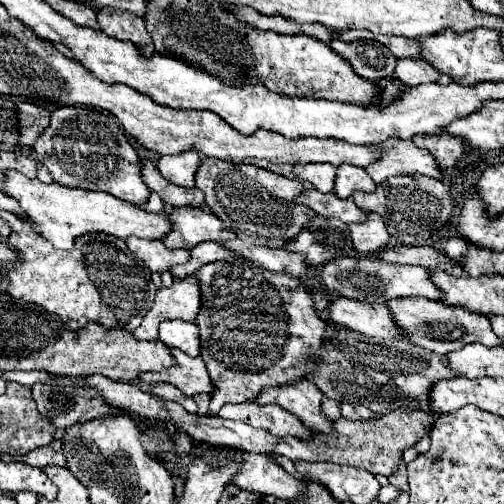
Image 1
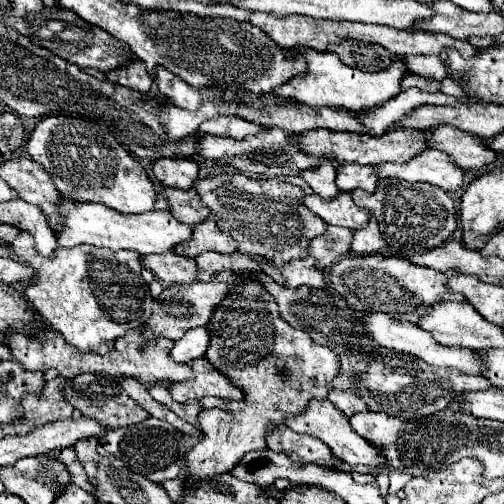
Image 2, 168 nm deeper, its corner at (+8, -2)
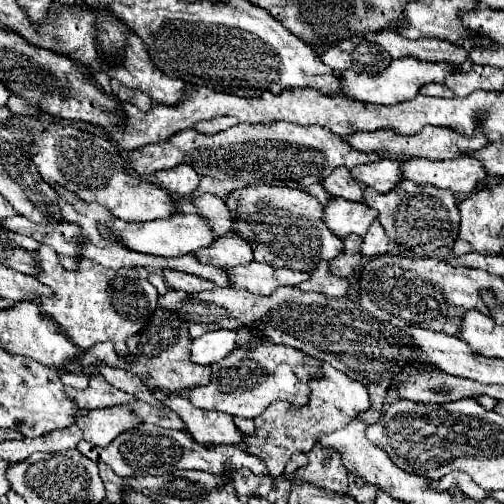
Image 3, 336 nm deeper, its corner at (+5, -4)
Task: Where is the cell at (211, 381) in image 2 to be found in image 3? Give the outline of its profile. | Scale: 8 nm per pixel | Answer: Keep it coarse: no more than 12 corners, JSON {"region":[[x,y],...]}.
{"region":[[255,343],[211,365],[195,407],[237,417],[307,403],[317,359]]}

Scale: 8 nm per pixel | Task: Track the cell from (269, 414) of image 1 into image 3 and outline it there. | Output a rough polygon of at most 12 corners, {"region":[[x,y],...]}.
{"region":[[315,445],[309,463],[295,471],[297,479],[347,491],[347,469],[337,451]]}

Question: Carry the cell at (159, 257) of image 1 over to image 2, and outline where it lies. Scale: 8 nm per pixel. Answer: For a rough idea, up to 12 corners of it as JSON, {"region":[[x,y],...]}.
{"region":[[172,251],[140,257],[166,285],[196,283],[194,259]]}

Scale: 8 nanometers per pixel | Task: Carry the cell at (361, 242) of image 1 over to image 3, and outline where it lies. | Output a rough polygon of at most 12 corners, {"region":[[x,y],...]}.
{"region":[[373,221],[361,243],[365,257],[393,251],[379,221]]}

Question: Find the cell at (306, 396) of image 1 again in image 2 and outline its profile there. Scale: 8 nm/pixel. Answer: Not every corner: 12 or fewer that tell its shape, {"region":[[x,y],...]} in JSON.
{"region":[[330,401],[288,417],[296,433],[318,437],[348,465],[390,471],[386,457],[352,431]]}

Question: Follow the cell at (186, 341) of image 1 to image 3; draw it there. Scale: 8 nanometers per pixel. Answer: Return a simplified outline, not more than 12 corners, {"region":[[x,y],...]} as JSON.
{"region":[[235,331],[191,341],[191,359],[211,365],[235,349]]}

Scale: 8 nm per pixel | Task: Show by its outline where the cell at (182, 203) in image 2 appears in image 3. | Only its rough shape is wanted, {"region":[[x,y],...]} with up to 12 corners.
{"region":[[205,193],[191,201],[217,237],[233,229],[223,199]]}

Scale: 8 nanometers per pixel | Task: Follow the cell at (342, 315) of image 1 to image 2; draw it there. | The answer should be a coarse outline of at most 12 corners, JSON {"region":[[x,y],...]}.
{"region":[[384,313],[364,319],[378,345],[428,365],[482,375],[474,351],[440,345],[418,325]]}

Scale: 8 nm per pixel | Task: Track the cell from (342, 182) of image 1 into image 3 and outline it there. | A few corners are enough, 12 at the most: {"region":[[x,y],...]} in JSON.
{"region":[[391,159],[351,169],[351,177],[379,193],[403,177]]}

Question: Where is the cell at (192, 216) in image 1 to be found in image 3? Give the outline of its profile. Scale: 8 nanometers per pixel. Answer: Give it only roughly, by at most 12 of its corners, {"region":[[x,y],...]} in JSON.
{"region":[[237,233],[217,237],[195,253],[199,263],[235,267],[253,261]]}

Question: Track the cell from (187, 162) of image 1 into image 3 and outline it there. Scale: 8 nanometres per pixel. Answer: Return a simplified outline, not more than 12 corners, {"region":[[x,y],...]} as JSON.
{"region":[[187,165],[157,171],[159,187],[189,197],[199,175]]}

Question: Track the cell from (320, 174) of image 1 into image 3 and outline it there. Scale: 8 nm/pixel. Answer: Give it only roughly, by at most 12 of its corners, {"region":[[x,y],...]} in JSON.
{"region":[[337,167],[323,187],[333,197],[361,201],[365,185]]}

